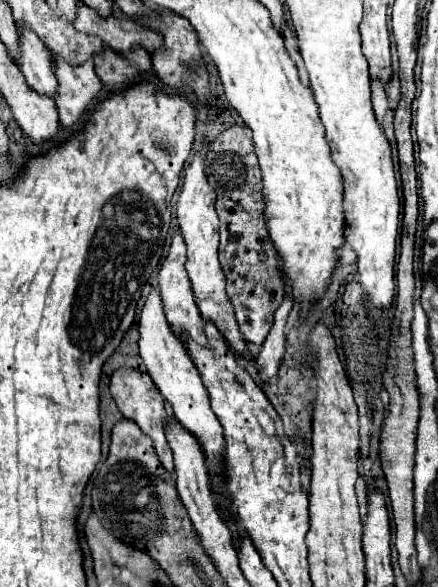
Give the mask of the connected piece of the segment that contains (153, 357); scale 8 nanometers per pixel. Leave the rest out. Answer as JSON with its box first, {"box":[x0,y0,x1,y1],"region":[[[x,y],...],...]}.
{"box":[140,291,240,541],"region":[[[154,291],[142,313],[140,313],[140,357],[144,359],[144,365],[150,373],[150,377],[154,379],[158,391],[162,393],[162,397],[172,405],[174,409],[174,417],[176,421],[180,421],[180,425],[192,433],[196,437],[196,441],[202,447],[202,453],[206,457],[206,465],[208,465],[208,475],[210,475],[210,489],[218,507],[218,513],[222,517],[222,521],[226,523],[226,527],[232,533],[232,541],[240,539],[240,525],[234,513],[234,505],[226,493],[226,463],[224,463],[224,435],[222,435],[222,425],[218,423],[216,415],[210,409],[210,399],[206,393],[206,387],[202,383],[202,377],[196,369],[196,365],[190,361],[190,355],[186,351],[186,347],[182,345],[182,341],[170,331],[166,317],[164,317],[164,309],[162,309],[162,299],[158,295],[158,291]]]}

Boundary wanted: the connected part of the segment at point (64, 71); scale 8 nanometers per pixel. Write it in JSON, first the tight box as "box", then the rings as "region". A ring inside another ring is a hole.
{"box":[54,55,102,127],"region":[[[54,55],[54,63],[58,65],[58,97],[54,97],[54,101],[60,123],[64,127],[72,127],[96,97],[102,83],[94,73],[92,61],[74,67],[62,61],[62,57]]]}

